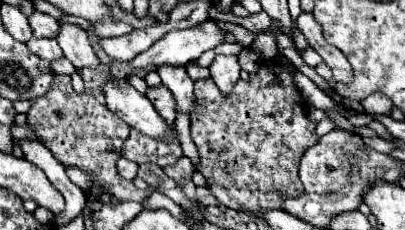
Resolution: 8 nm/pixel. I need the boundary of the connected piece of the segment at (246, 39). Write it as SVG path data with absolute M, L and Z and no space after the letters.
M213 19L213 21L217 23L220 29L231 32L235 36L236 41L242 44L243 46L250 46L255 39L255 35L252 32L246 30L244 27L240 25L229 22L224 23L217 19Z

